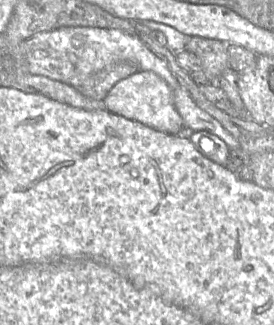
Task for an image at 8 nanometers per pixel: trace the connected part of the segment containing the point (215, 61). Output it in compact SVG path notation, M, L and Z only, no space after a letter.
M187 36L186 50L194 53L200 59L209 83L216 83L223 71L230 67L228 65L227 45L219 40Z

